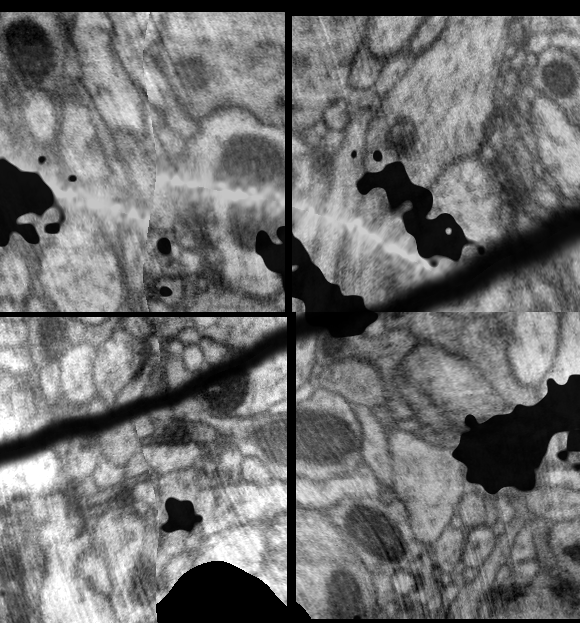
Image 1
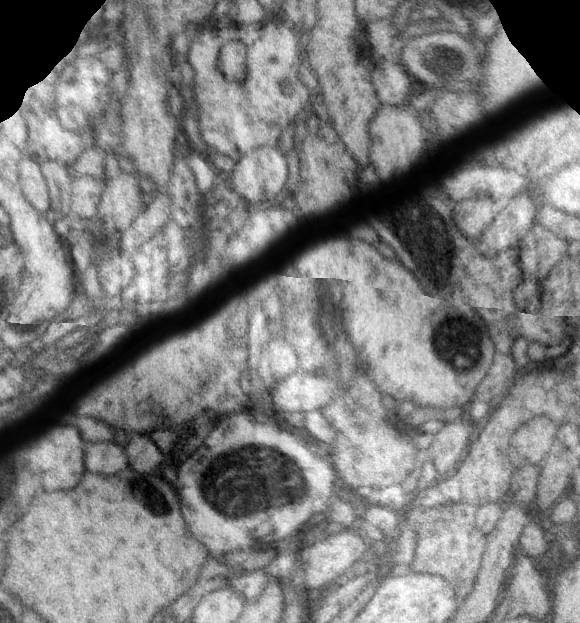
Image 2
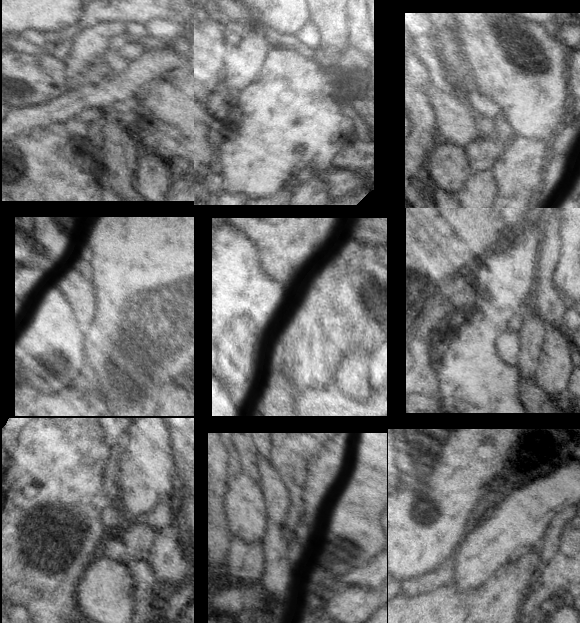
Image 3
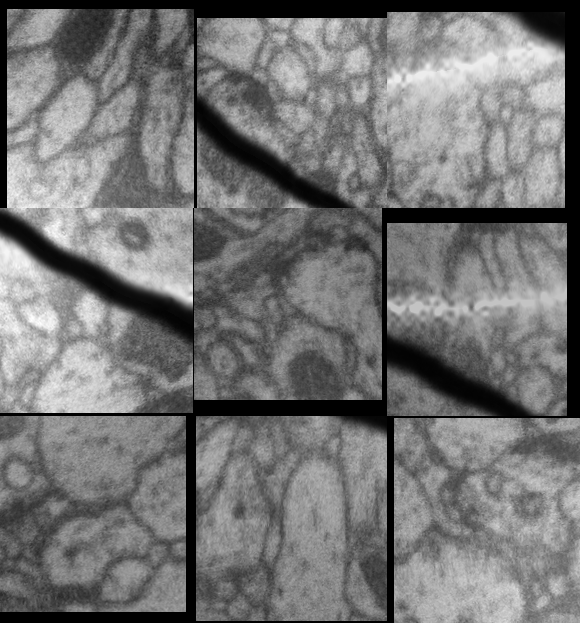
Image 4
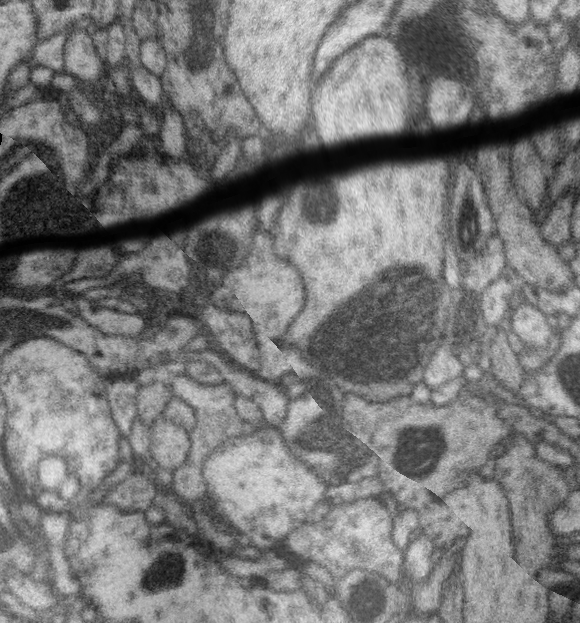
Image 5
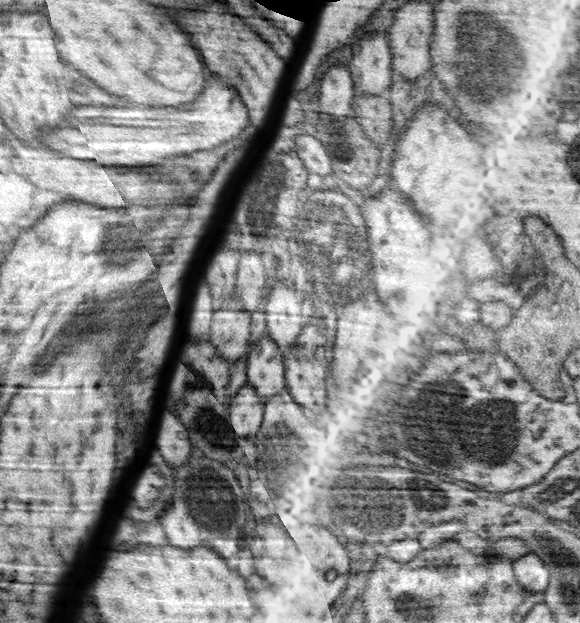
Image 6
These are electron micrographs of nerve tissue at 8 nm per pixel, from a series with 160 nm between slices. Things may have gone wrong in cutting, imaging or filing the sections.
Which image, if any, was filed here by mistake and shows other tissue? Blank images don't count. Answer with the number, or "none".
6

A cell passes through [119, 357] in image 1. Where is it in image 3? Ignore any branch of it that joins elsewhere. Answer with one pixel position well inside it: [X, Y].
[47, 501]

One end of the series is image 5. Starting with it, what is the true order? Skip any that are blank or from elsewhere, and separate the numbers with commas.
5, 4, 3, 2, 1

